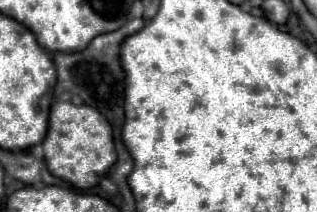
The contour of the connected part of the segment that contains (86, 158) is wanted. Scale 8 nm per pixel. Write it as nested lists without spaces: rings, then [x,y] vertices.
[[[57,100],[51,106],[49,128],[43,140],[43,150],[45,150],[45,162],[49,172],[81,190],[99,184],[99,178],[103,178],[117,160],[111,126],[105,120],[105,116],[101,116],[91,106],[85,104],[75,106],[73,102],[63,102],[63,100]]]

